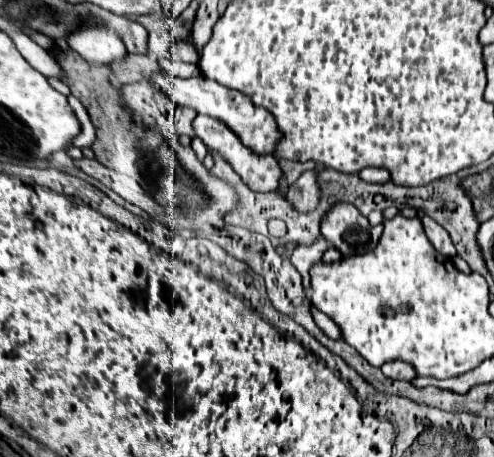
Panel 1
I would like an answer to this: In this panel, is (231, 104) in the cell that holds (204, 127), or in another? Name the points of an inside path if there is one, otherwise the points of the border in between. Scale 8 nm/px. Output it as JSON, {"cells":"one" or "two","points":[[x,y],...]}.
{"cells":"two","points":[[198,114],[208,115],[210,118],[221,120],[237,135],[238,140],[241,140],[241,143],[246,148],[254,151],[257,155]]}

